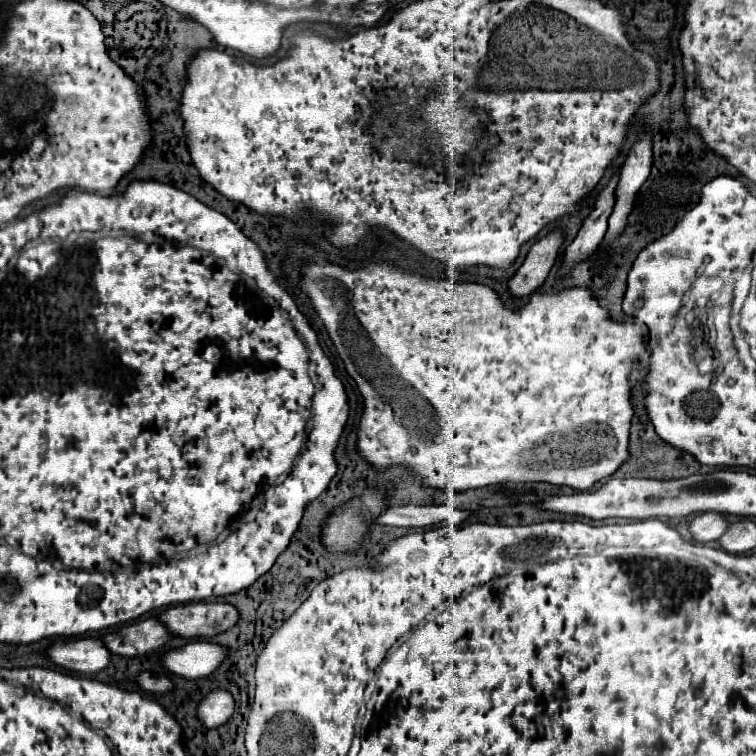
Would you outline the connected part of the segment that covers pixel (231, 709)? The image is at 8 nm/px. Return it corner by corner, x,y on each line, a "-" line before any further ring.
225,689
211,691
201,703
199,703
199,717
209,725
209,729
215,729
231,719
235,713
235,699

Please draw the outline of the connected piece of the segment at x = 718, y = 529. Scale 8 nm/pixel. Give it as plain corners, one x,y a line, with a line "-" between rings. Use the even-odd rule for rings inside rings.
703,513
697,515
691,523
691,533
699,543
717,541
729,527
729,521
721,513

